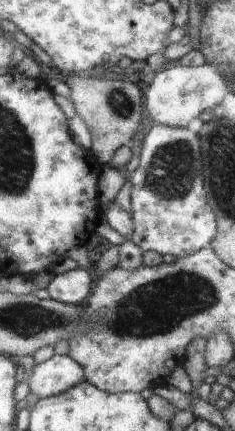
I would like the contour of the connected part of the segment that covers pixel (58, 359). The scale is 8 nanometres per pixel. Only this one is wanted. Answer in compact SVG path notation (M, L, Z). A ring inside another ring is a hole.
M54 354L47 361L34 364L26 383L30 392L37 394L40 399L65 394L83 381L84 369L80 364L70 356Z

